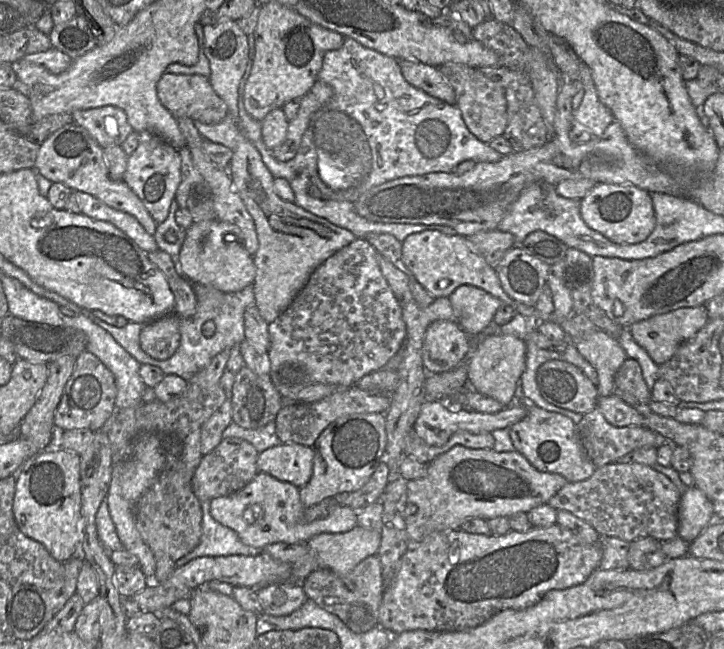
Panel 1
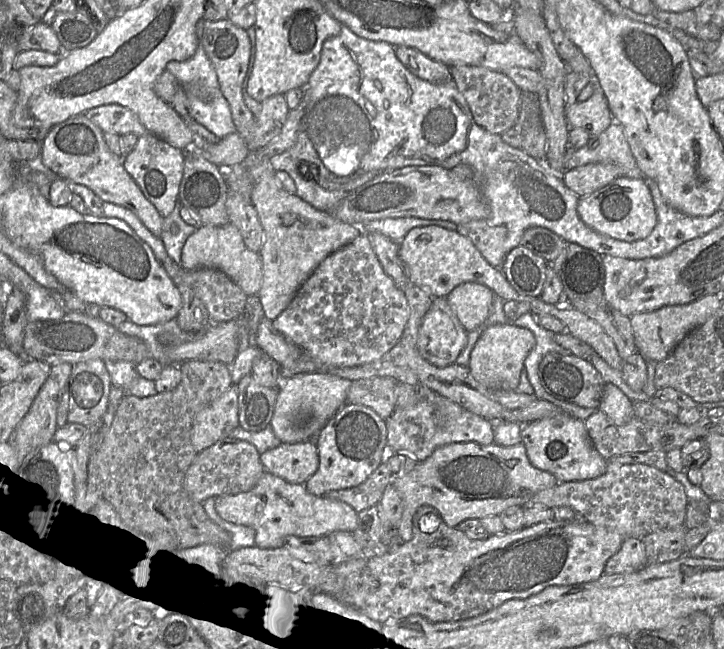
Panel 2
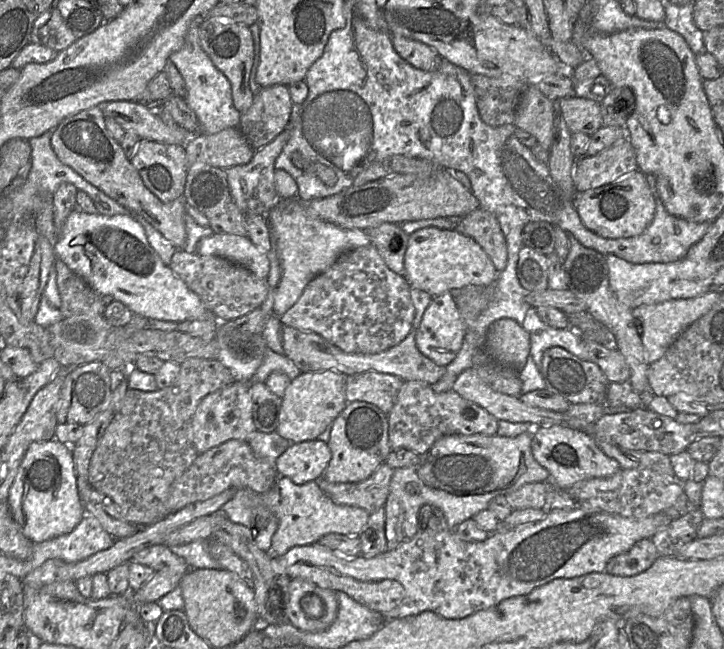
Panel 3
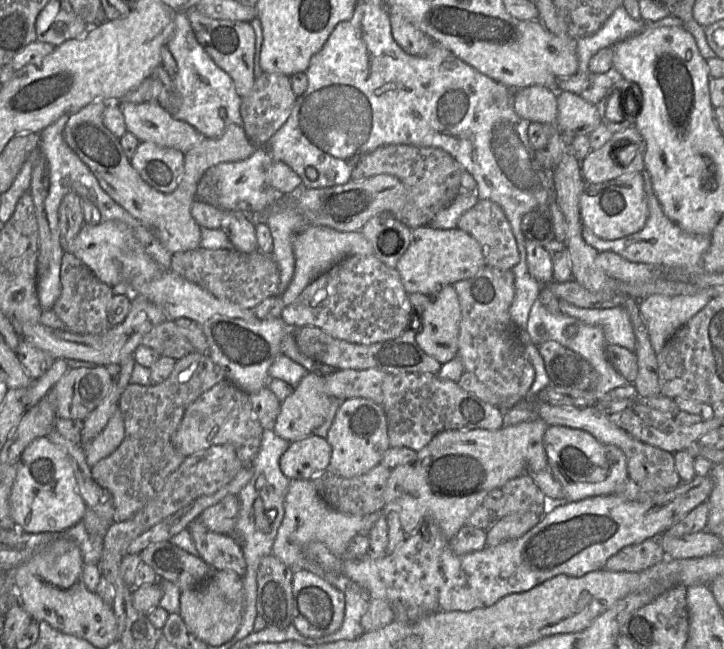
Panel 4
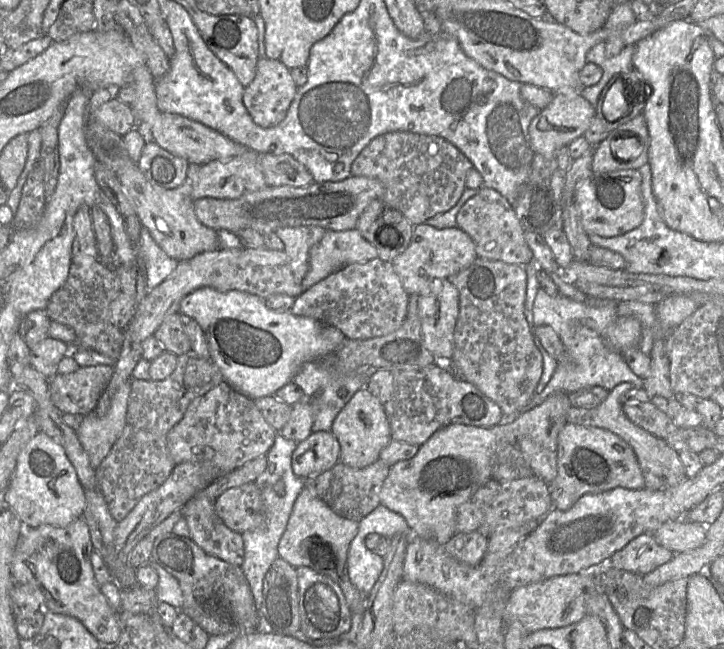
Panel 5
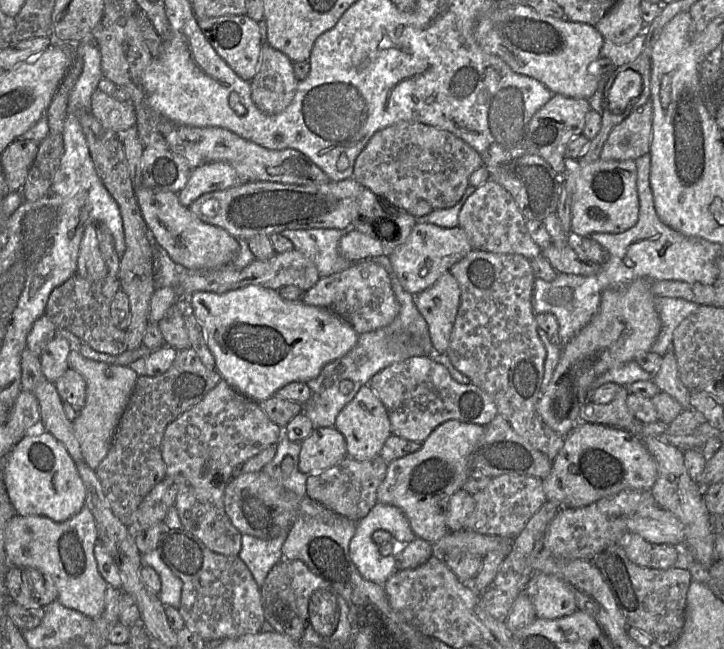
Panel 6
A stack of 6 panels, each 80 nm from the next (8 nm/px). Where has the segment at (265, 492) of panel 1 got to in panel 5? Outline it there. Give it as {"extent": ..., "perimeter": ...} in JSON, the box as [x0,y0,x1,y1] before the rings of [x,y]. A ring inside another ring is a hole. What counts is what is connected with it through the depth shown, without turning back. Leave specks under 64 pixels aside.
{"extent":[278,487,367,615],"perimeter":[[[304,487],[294,503],[287,527],[279,541],[278,554],[279,558],[294,568],[305,566],[333,580],[340,587],[351,613],[363,615],[367,595],[351,583],[347,573],[349,546],[358,529],[359,521],[337,515]]]}

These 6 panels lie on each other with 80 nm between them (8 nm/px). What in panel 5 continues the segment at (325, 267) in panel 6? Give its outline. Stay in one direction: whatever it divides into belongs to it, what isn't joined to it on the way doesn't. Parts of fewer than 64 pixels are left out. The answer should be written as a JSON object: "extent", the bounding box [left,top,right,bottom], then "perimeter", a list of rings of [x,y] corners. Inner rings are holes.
{"extent":[275,227,326,283],"perimeter":[[[284,227],[275,234],[284,243],[284,252],[289,256],[293,275],[301,283],[309,269],[309,252],[324,236],[326,230],[320,227]]]}

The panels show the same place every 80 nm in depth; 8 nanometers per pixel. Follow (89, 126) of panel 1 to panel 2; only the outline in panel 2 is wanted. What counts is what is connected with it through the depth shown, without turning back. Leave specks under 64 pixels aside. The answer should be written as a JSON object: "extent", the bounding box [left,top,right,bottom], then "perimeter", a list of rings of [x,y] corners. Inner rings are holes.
{"extent":[84,104,147,137],"perimeter":[[[106,104],[88,110],[84,115],[97,125],[103,133],[119,136],[135,134],[140,137],[147,132],[137,116],[128,108],[118,104]]]}

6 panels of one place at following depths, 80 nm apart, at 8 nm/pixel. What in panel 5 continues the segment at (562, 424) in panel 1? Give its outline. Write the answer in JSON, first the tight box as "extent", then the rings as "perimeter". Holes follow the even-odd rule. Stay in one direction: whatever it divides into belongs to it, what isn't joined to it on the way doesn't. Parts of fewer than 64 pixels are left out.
{"extent":[548,424,645,509],"perimeter":[[[566,424],[557,439],[557,475],[548,485],[551,508],[570,509],[587,494],[615,488],[641,489],[645,486],[642,470],[631,446],[616,434],[597,427]]]}

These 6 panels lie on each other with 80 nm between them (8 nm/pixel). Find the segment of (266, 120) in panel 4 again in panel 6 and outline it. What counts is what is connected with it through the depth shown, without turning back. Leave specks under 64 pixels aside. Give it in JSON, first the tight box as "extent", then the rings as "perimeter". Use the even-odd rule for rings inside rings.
{"extent":[250,42,297,115],"perimeter":[[[264,42],[257,72],[250,80],[251,99],[257,108],[269,115],[282,112],[293,100],[297,84],[290,58]]]}

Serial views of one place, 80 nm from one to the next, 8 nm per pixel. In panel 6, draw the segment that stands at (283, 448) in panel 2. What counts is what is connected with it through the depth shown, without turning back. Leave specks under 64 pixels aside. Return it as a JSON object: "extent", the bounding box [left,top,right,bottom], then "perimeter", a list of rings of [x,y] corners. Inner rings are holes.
{"extent":[298,426,347,476],"perimeter":[[[334,426],[313,429],[300,445],[298,468],[308,476],[335,466],[347,456],[345,437]]]}

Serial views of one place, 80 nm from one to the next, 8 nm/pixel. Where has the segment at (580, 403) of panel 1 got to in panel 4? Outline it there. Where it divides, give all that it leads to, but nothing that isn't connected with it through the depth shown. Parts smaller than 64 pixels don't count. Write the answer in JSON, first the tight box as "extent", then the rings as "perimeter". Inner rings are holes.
{"extent":[538,340,597,391],"perimeter":[[[552,340],[540,344],[538,349],[550,385],[582,391],[593,390],[597,385],[597,372],[580,355]]]}

